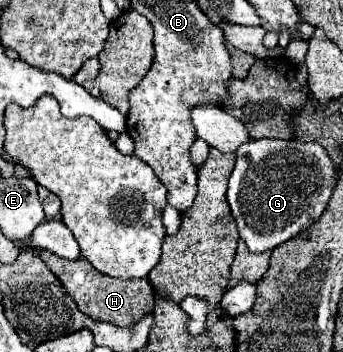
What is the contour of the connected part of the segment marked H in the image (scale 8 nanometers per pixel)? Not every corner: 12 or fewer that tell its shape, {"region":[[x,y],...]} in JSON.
{"region":[[42,250],[78,310],[132,328],[152,314],[148,280],[110,278]]}

